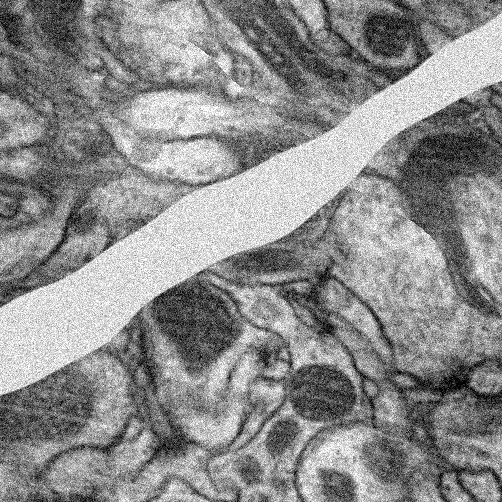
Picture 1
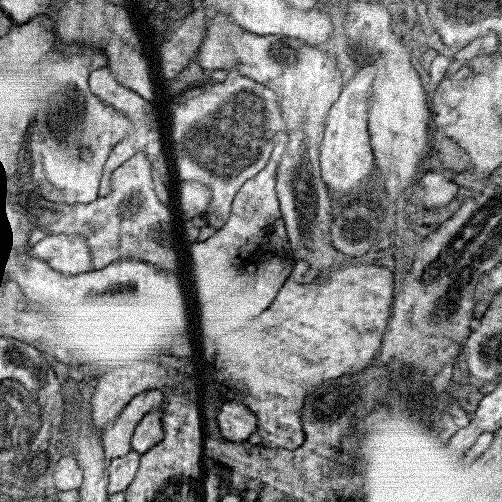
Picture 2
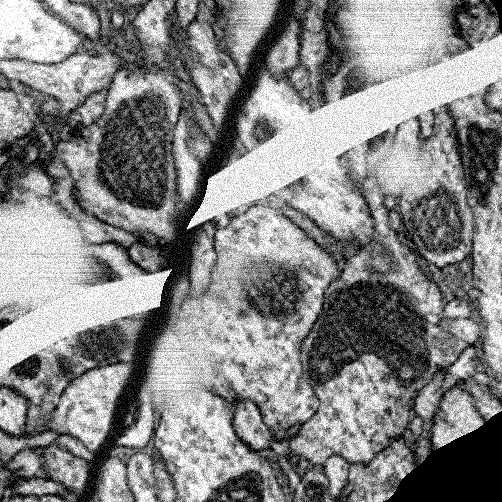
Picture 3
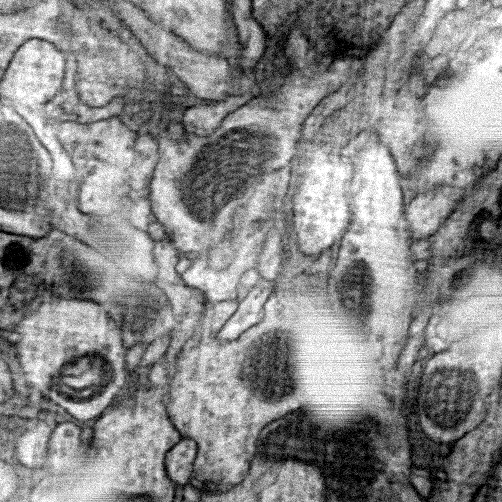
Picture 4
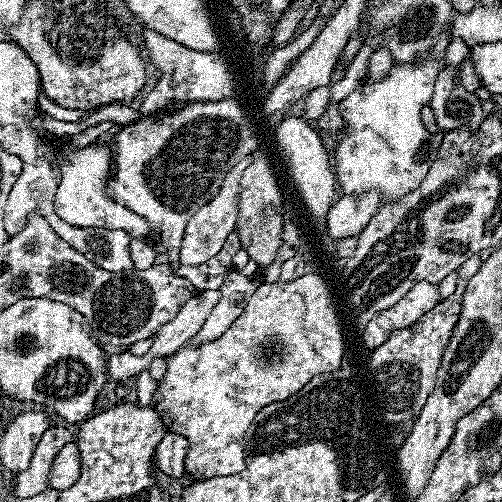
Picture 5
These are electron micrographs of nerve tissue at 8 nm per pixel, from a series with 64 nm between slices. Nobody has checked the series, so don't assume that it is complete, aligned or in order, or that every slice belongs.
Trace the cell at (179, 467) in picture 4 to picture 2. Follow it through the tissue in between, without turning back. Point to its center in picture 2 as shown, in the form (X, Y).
(236, 422)

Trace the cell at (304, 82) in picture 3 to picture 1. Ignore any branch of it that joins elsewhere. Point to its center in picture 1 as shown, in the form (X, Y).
(243, 72)

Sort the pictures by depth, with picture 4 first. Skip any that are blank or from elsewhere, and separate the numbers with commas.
4, 3, 5, 1, 2

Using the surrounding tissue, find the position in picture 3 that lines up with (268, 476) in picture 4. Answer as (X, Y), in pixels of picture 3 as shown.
(334, 389)

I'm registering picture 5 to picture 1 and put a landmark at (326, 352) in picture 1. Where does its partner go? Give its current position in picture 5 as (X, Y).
(171, 297)

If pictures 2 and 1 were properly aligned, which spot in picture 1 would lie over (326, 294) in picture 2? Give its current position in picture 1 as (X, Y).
(363, 250)

